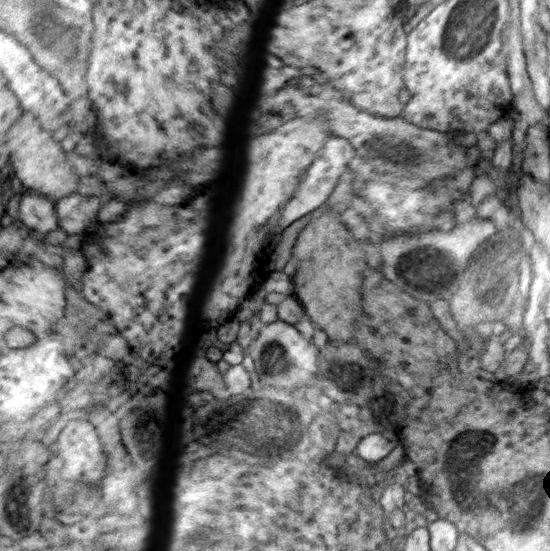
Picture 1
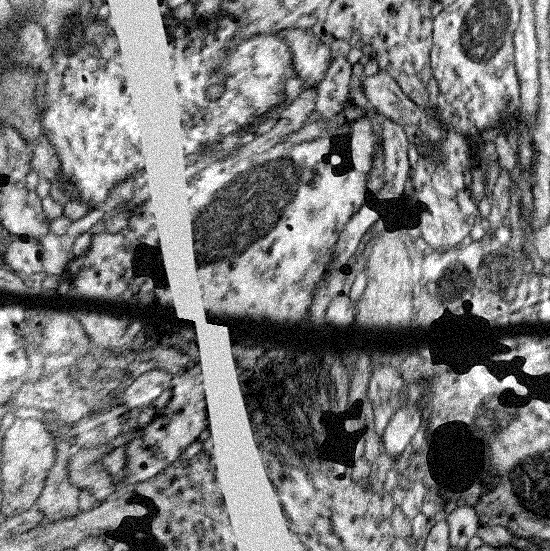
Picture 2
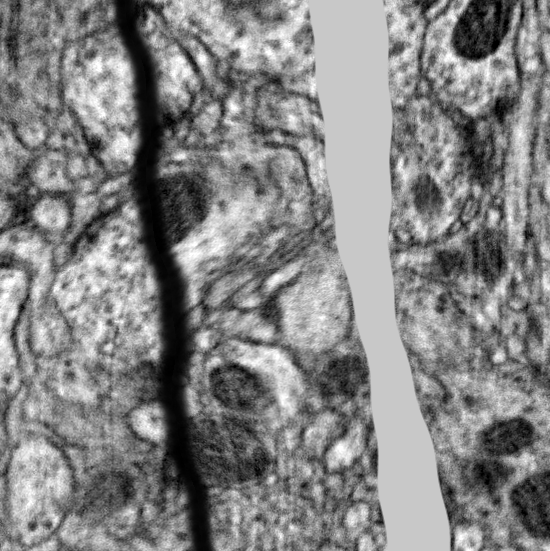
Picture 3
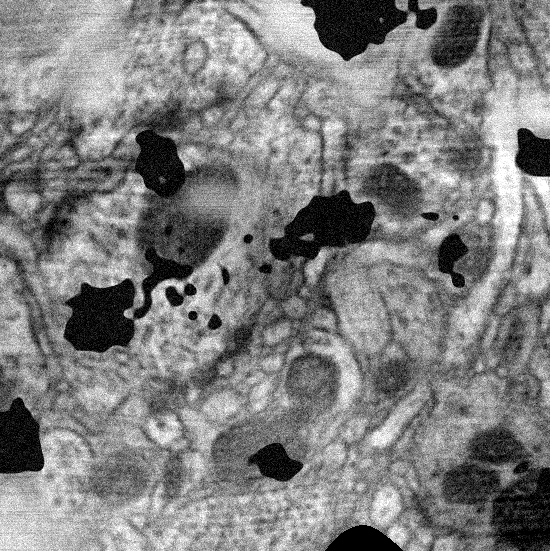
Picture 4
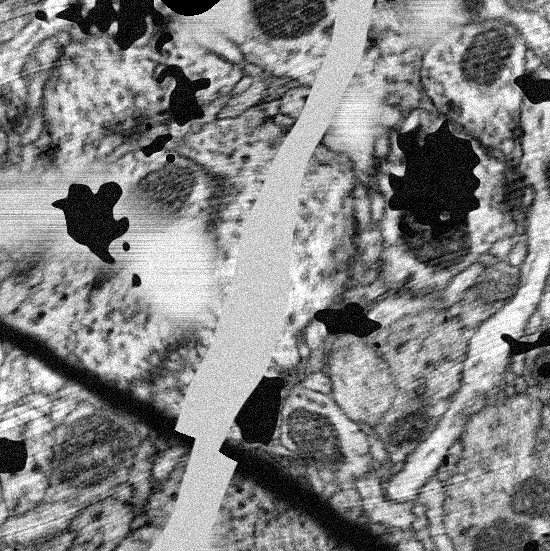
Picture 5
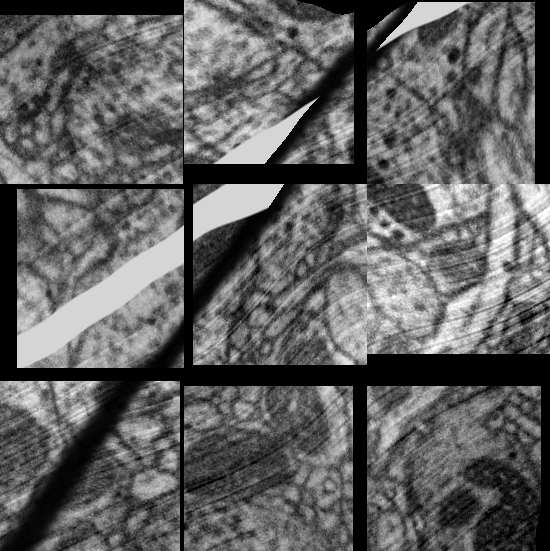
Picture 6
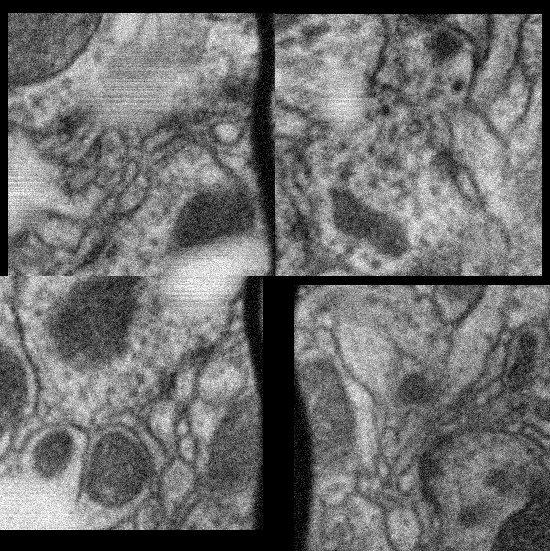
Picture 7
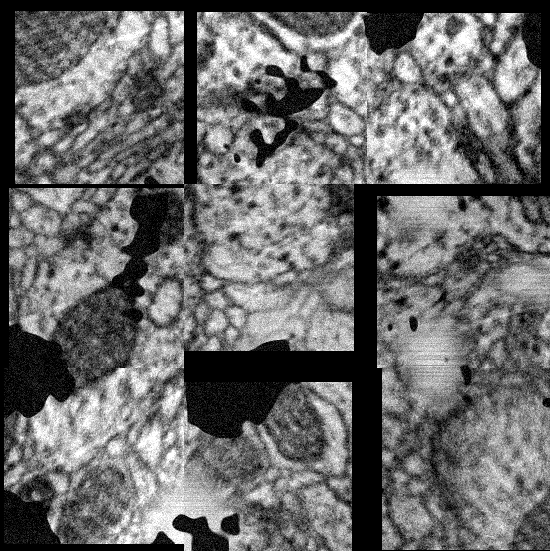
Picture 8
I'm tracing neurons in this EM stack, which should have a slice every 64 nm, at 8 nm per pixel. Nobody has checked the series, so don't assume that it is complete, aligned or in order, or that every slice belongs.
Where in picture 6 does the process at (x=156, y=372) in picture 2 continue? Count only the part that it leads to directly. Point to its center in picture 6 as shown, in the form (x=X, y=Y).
(x=139, y=430)

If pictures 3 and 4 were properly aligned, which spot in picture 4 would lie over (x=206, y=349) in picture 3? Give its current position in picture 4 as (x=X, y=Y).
(x=289, y=338)

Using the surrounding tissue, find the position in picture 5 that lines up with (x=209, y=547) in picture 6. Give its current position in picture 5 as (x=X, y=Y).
(x=276, y=511)

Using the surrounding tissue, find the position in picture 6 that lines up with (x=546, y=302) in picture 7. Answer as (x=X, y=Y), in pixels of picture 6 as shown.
(x=545, y=284)

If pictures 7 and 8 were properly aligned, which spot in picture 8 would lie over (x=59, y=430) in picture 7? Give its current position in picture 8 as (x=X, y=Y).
(x=41, y=476)

